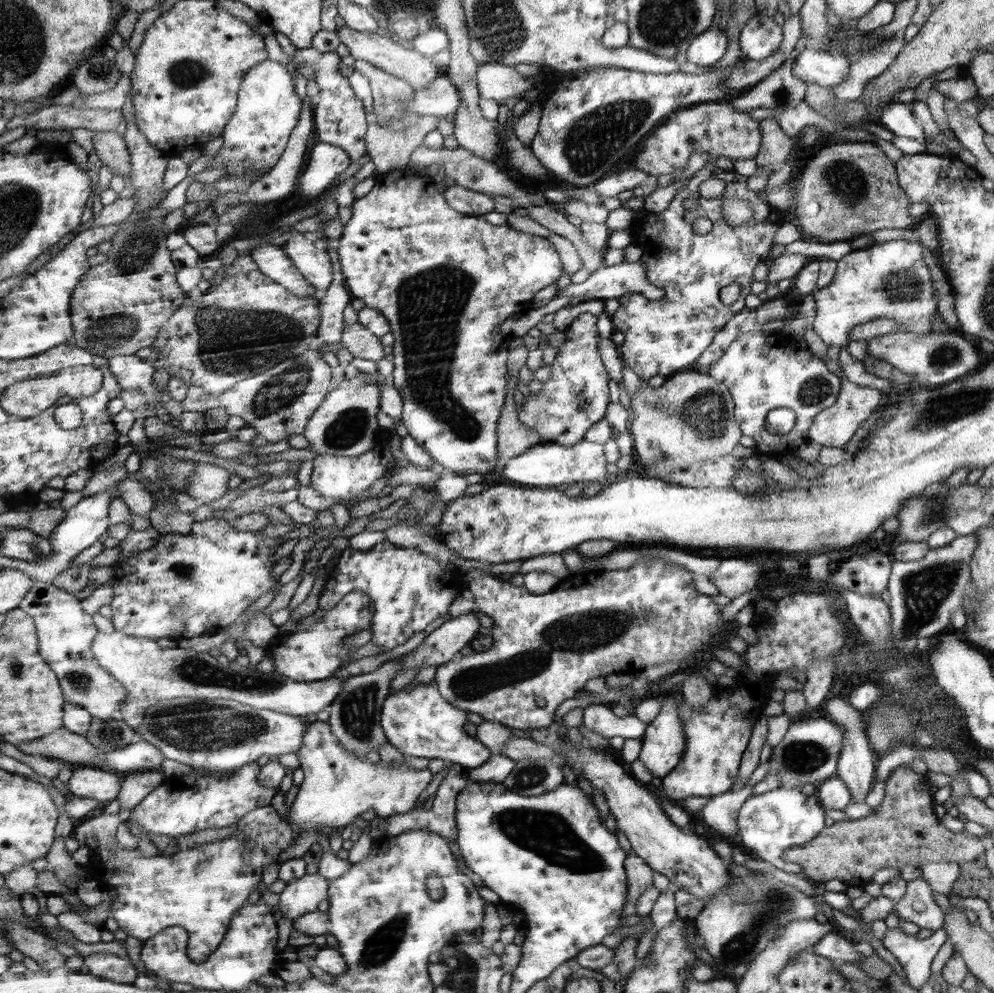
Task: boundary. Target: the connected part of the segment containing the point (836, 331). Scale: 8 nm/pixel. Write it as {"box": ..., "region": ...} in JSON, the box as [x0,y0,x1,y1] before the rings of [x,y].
{"box":[814,240,939,347],"region":[[[896,240],[851,251],[837,262],[833,281],[816,292],[814,332],[826,345],[844,347],[849,334],[860,325],[877,319],[896,321],[900,330],[928,334],[932,316],[939,315],[938,298],[930,268],[922,260],[922,242]]]}

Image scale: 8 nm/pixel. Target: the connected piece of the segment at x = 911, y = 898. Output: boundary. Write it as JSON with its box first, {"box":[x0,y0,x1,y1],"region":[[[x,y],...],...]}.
{"box":[894,877,945,930],"region":[[[922,877],[907,881],[906,892],[894,904],[894,911],[906,921],[914,922],[920,929],[940,930],[945,923],[945,913],[934,901],[932,891]]]}

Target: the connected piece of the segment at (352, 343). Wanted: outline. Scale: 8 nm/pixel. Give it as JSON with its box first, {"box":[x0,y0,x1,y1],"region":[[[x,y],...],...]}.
{"box":[341,324,384,362],"region":[[[344,324],[341,344],[346,347],[354,357],[378,362],[384,359],[384,345],[380,337],[372,334],[362,324]]]}

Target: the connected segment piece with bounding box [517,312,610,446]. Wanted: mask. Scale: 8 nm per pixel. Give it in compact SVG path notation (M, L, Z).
M584 312L570 324L570 327L565 330L567 339L562 346L557 347L557 355L553 363L549 364L553 368L551 377L549 377L548 381L543 382L543 389L540 393L531 393L530 397L525 397L523 406L517 406L519 419L541 436L539 444L577 445L582 442L584 434L586 434L590 426L604 419L606 406L610 404L610 398L608 398L607 368L604 368L603 360L600 360L600 354L598 354L596 322L598 322L598 318L594 314Z

